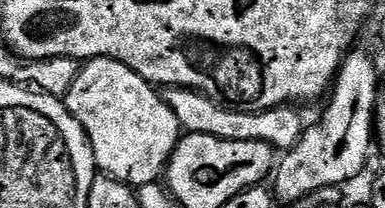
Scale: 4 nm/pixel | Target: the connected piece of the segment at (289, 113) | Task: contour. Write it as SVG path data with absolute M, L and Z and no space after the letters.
M170 88L164 94L167 105L182 125L183 131L192 134L212 135L228 140L252 140L264 142L279 151L285 152L295 145L297 138L302 134L304 121L297 114L297 109L289 105L278 107L277 110L265 110L259 114L240 114L217 102L210 101L203 94L195 90Z

